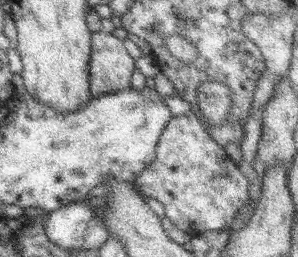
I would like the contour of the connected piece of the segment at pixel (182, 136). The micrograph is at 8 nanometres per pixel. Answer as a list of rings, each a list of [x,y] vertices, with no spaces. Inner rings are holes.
[[[208,81],[198,87],[196,94],[207,124],[200,124],[190,110],[179,117],[172,116],[156,140],[152,162],[130,181],[141,196],[156,199],[164,208],[163,215],[190,237],[229,226],[236,211],[248,205],[246,177],[208,133],[208,126],[225,119],[230,91],[222,83]]]

